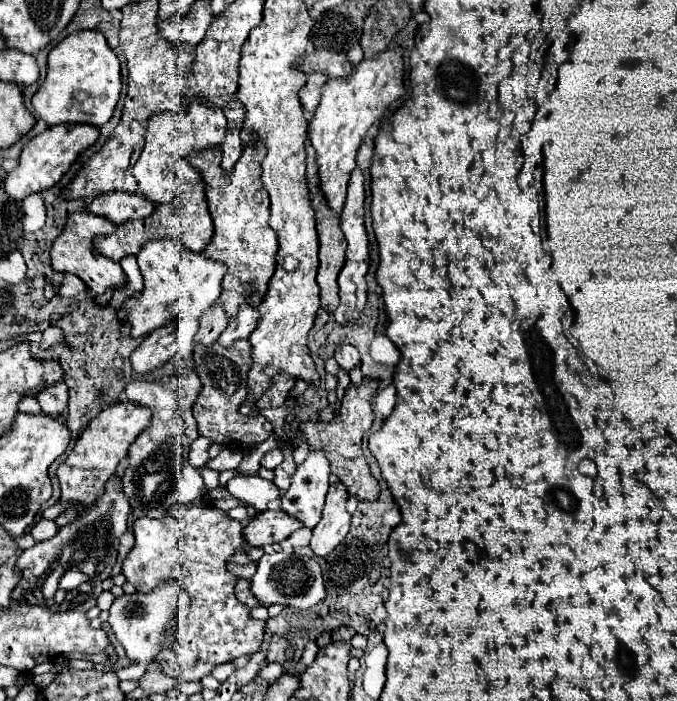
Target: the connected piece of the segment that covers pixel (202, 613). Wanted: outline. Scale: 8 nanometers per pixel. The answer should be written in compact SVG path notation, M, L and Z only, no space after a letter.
M188 503L188 505L170 507L166 515L160 519L150 519L150 517L136 519L132 529L134 529L136 543L122 563L122 573L136 587L136 591L142 591L142 593L152 591L160 581L174 577L182 583L182 589L190 597L190 615L188 615L190 631L186 631L182 637L176 637L174 645L162 649L156 657L156 661L160 663L166 675L176 677L180 681L200 681L204 675L212 673L214 665L234 661L242 655L252 655L258 651L262 637L264 637L266 623L254 621L248 615L248 607L236 599L234 595L236 577L228 573L226 569L226 561L236 553L238 547L242 547L242 523L240 521L230 519L228 513L218 509L214 503L206 503L206 505Z

